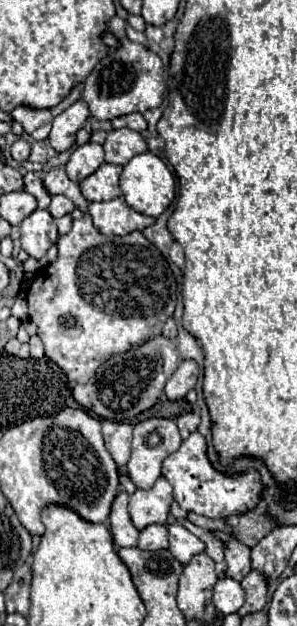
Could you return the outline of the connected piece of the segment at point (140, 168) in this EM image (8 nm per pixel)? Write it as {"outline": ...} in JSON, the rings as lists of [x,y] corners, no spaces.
{"outline":[[[144,152],[144,154],[138,154],[134,156],[126,166],[124,166],[124,172],[120,176],[120,188],[122,188],[122,194],[124,194],[124,200],[126,204],[140,212],[140,214],[146,214],[146,216],[154,216],[158,218],[174,200],[176,196],[176,182],[174,182],[174,176],[172,172],[168,170],[168,166],[152,152]]]}

